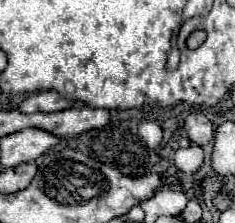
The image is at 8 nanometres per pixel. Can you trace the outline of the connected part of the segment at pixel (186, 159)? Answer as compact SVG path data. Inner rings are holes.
M190 145L186 149L180 147L174 155L174 163L182 173L196 173L202 165L202 159L204 159L204 153L202 153L202 147L198 145Z

